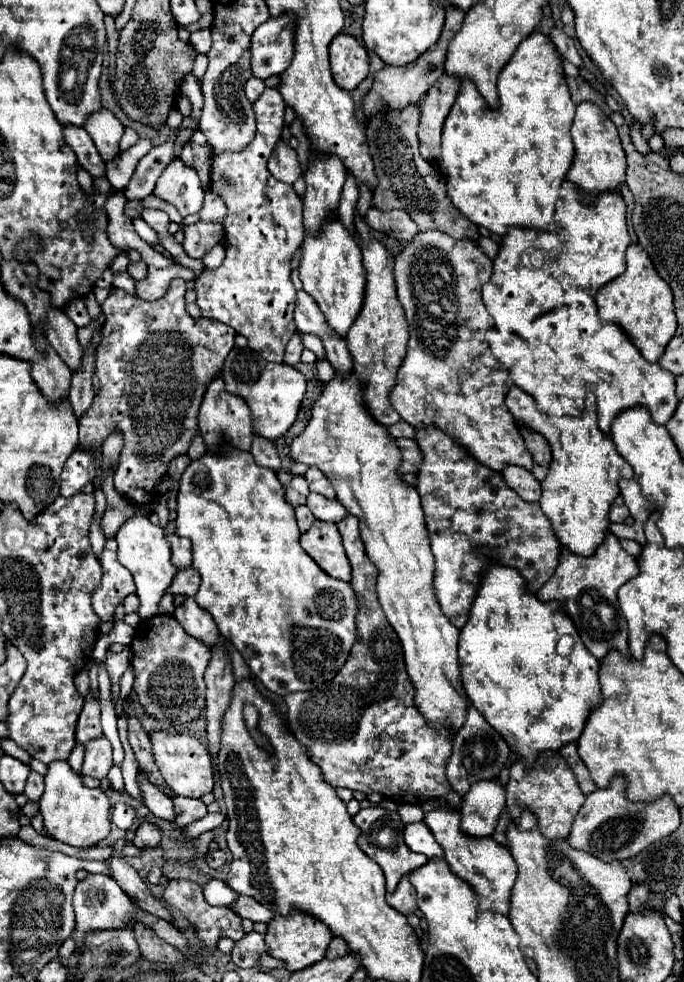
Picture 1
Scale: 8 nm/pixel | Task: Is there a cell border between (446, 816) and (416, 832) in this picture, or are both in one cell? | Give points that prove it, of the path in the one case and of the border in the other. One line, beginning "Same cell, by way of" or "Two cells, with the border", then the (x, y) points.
Two cells, with the border (423, 821), (430, 828), (430, 831), (434, 834), (434, 837), (436, 838), (436, 841), (440, 844), (440, 847), (442, 847), (443, 856)

